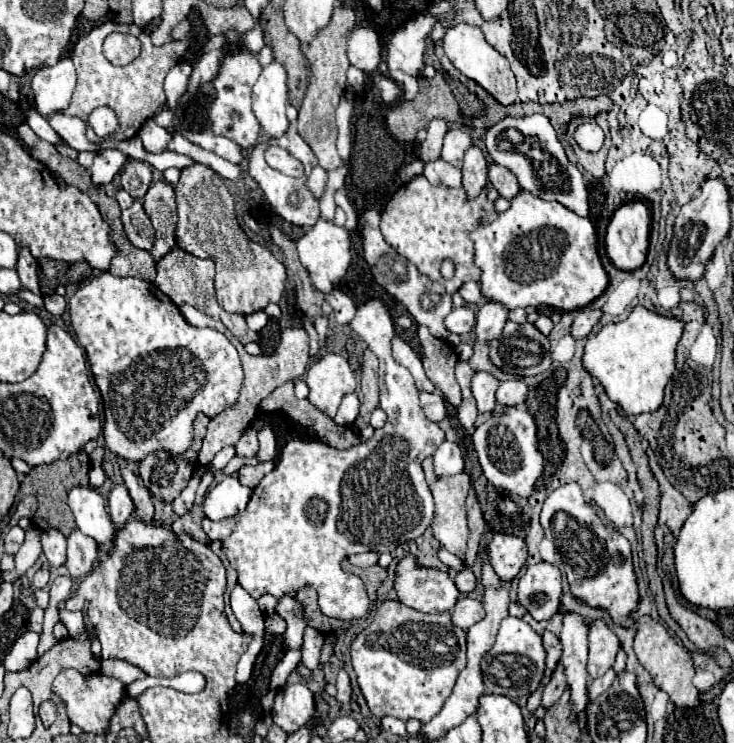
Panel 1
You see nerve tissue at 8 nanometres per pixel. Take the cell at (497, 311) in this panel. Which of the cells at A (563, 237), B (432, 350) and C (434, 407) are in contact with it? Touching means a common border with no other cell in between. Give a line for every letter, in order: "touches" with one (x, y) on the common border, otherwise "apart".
A: touches (497, 303)
B: apart
C: apart

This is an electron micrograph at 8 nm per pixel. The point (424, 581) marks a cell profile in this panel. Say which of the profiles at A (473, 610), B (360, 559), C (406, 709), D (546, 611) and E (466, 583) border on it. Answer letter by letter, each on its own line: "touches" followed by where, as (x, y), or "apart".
A: touches (455, 603)
B: apart
C: touches (420, 610)
D: apart
E: touches (456, 587)

